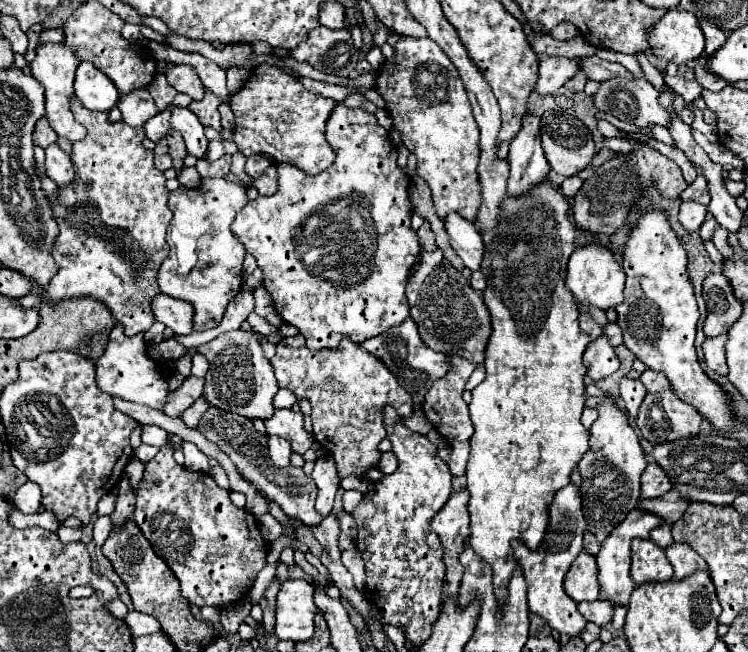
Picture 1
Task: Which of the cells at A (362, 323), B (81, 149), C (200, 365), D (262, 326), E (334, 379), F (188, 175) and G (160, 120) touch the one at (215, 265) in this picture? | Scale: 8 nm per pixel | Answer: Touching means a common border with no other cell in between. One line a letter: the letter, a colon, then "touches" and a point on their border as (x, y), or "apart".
A: touches (234, 231)
B: touches (166, 242)
C: apart
D: apart
E: apart
F: touches (193, 187)
G: apart

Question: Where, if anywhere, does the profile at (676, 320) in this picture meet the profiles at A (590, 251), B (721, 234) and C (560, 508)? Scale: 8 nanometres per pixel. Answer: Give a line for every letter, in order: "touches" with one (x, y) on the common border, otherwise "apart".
A: touches (624, 282)
B: apart
C: apart

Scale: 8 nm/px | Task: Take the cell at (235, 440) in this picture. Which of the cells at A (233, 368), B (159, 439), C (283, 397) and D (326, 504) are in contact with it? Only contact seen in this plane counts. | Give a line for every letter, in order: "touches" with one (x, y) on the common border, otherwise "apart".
A: touches (231, 412)
B: apart
C: apart
D: touches (315, 497)

